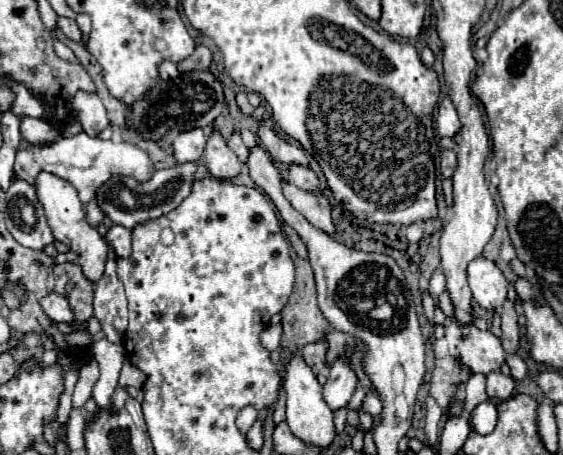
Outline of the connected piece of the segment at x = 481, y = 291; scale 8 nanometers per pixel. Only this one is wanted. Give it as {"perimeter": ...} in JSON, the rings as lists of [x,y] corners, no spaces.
{"perimeter":[[[485,256],[475,258],[467,268],[467,278],[473,292],[473,300],[481,308],[493,312],[501,308],[503,302],[507,300],[509,282],[493,260]]]}

